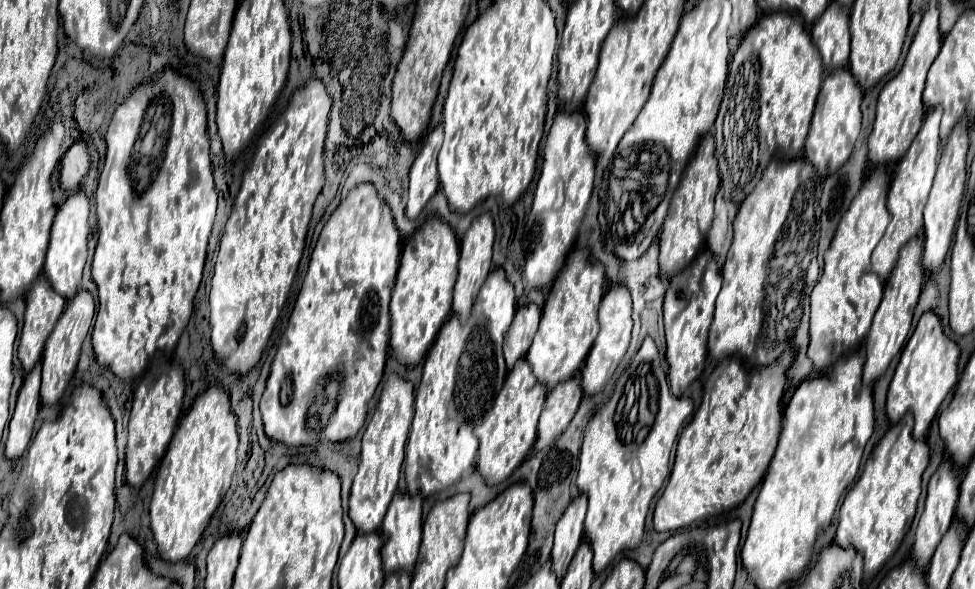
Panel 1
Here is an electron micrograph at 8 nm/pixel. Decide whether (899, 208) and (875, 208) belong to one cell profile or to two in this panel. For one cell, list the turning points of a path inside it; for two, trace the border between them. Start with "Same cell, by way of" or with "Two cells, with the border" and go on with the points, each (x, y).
Two cells, with the border (870, 263), (875, 247), (883, 238), (891, 222), (891, 214), (887, 209), (886, 202), (892, 173)

